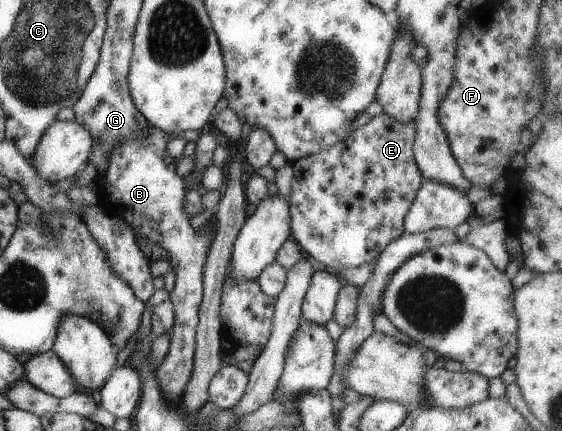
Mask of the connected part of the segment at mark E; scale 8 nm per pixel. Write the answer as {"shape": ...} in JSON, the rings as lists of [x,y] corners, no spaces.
{"shape":[[[382,113],[331,147],[292,162],[288,226],[301,251],[334,272],[341,267],[371,263],[389,242],[404,232],[403,220],[423,180],[413,158],[414,134],[413,121],[397,123]]]}

